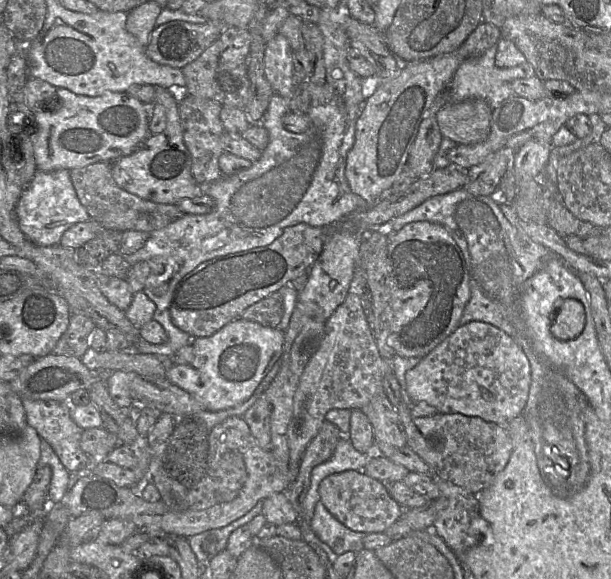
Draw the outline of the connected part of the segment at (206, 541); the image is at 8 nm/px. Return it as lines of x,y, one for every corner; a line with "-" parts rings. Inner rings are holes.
259,501
248,513
229,525
210,529
188,538
189,545
198,562
209,563
211,558
227,549
230,534
240,526
248,524
255,516
262,513
263,501

